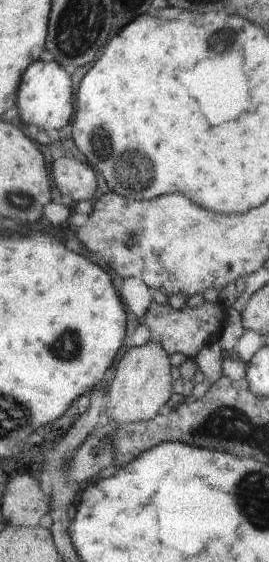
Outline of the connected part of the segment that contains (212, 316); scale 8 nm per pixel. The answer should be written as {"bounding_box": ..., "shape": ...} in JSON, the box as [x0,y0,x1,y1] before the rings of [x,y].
{"bounding_box":[139,300,223,359],"shape":[[[152,300],[144,315],[140,317],[139,324],[143,324],[149,332],[147,342],[159,343],[168,357],[175,352],[181,352],[192,359],[205,343],[218,340],[223,326],[223,316],[216,303],[203,301],[198,306],[185,305],[181,309],[173,309],[168,302],[157,304]]]}

